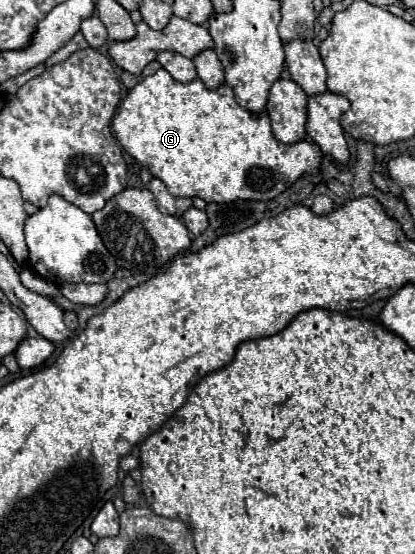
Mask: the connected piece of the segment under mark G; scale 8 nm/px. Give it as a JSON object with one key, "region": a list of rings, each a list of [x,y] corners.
{"region":[[[163,68],[141,80],[127,94],[113,118],[113,130],[125,152],[129,152],[141,166],[147,166],[173,196],[199,196],[205,202],[215,204],[235,200],[273,200],[291,188],[303,174],[319,174],[323,158],[319,146],[311,140],[299,140],[295,144],[279,142],[271,134],[269,114],[261,112],[253,116],[247,108],[237,104],[235,94],[227,84],[221,84],[215,90],[209,90],[199,78],[183,84],[173,80]]]}

